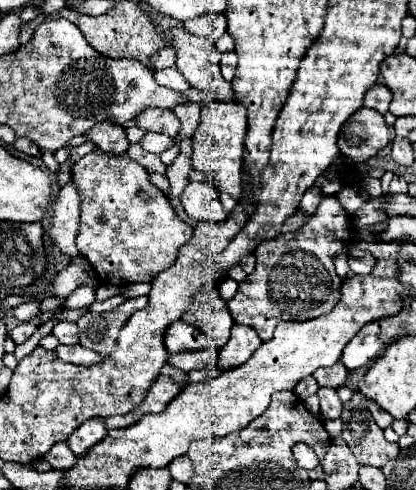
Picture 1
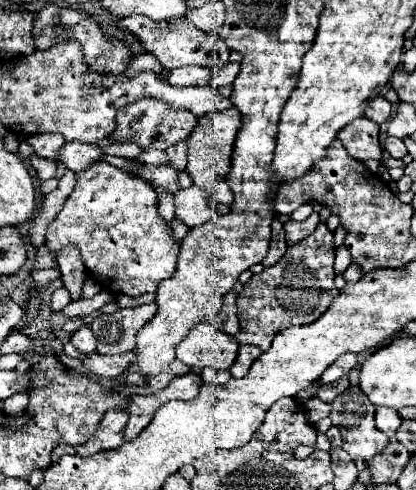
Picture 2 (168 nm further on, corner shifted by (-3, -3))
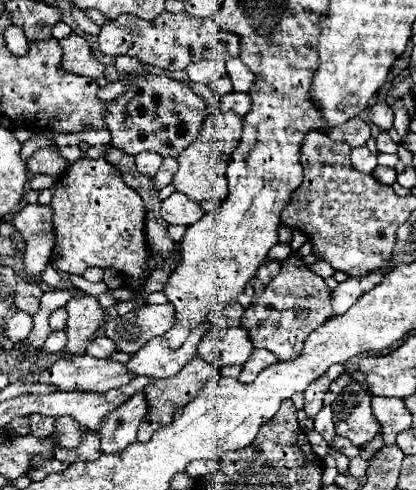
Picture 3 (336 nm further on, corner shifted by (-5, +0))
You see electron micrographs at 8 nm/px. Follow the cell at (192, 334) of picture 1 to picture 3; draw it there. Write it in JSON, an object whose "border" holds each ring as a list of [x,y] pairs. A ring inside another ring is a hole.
{"border":[[[213,328],[205,332],[201,342],[197,344],[197,356],[213,364],[215,368],[245,364],[251,352],[251,340],[247,340],[247,332],[243,332],[241,328]]]}

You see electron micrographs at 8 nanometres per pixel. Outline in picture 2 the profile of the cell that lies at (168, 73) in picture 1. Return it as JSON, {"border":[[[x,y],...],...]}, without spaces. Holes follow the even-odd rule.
{"border":[[[179,67],[169,75],[169,83],[179,87],[203,87],[211,79],[211,71],[207,67]]]}

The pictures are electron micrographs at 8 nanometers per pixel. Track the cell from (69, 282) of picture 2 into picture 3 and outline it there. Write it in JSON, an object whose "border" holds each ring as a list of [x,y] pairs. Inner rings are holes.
{"border":[[[79,292],[67,302],[67,312],[69,312],[69,320],[67,320],[69,340],[65,354],[73,356],[75,352],[85,352],[87,340],[91,340],[95,330],[101,326],[103,308],[99,306],[95,296],[87,292]]]}

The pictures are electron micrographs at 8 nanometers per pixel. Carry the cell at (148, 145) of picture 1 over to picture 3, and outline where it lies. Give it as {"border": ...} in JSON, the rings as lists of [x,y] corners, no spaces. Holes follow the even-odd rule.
{"border":[[[141,152],[135,156],[135,166],[145,176],[155,176],[157,170],[161,168],[161,164],[163,164],[163,156],[159,156],[155,152]]]}

